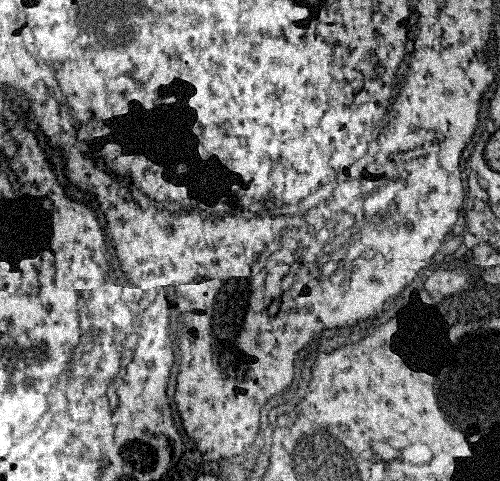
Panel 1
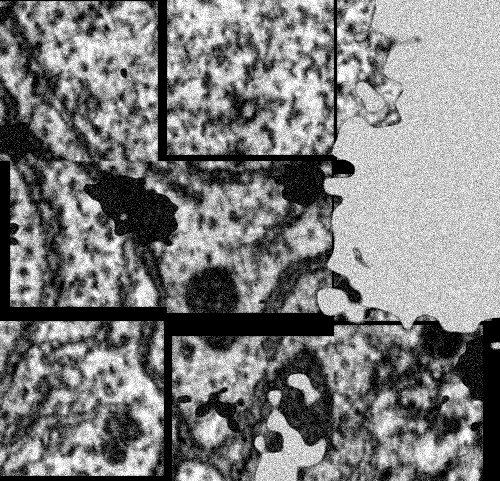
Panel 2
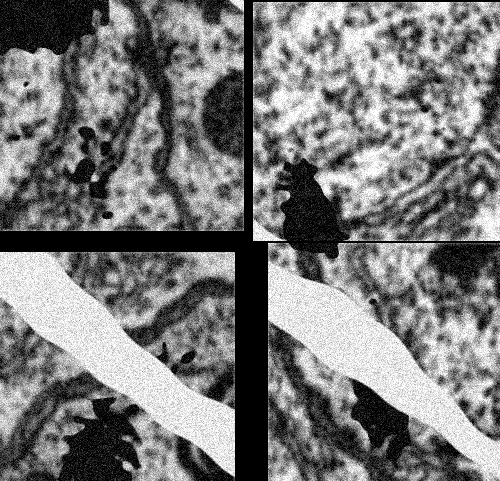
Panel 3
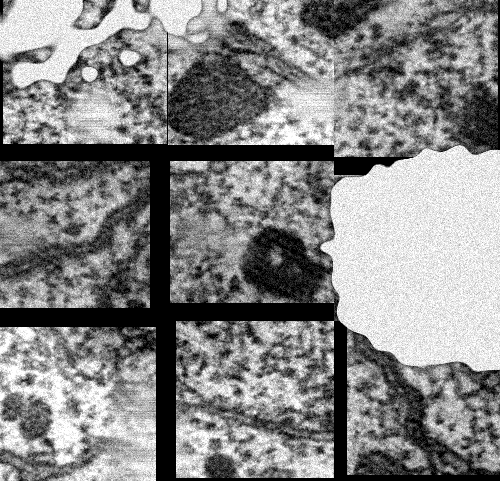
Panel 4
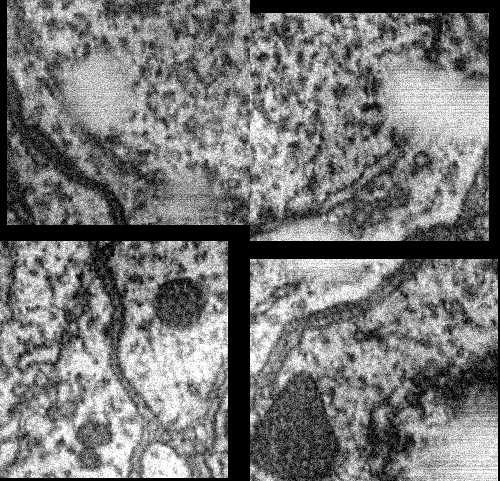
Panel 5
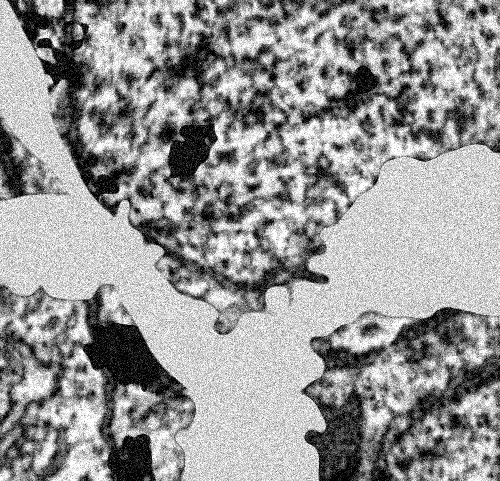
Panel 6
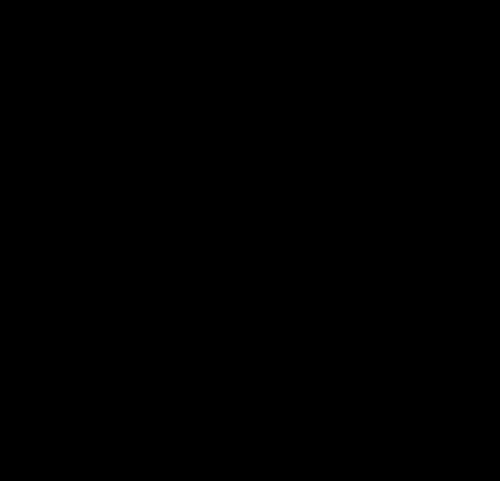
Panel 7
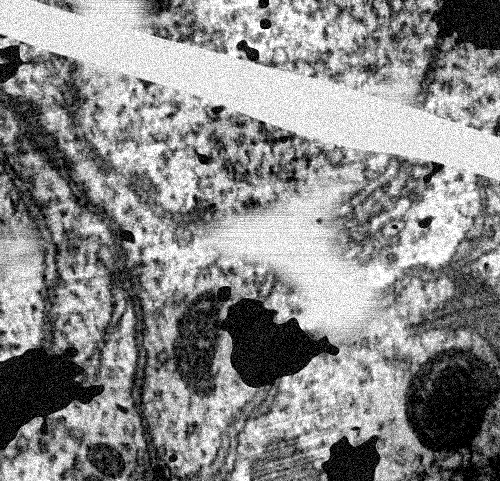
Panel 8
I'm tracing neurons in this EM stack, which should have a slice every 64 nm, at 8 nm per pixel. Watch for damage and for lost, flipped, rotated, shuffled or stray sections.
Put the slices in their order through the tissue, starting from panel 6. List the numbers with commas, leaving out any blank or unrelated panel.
6, 5, 2, 4, 3, 8, 1

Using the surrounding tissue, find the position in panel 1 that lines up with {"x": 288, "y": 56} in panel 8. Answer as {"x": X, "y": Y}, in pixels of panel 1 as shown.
{"x": 254, "y": 90}

